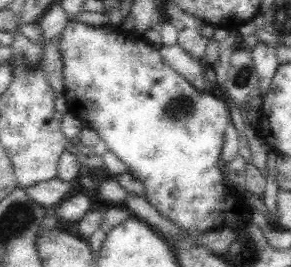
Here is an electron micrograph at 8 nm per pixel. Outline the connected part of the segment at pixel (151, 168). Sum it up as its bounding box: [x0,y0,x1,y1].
[59,20,251,237]

